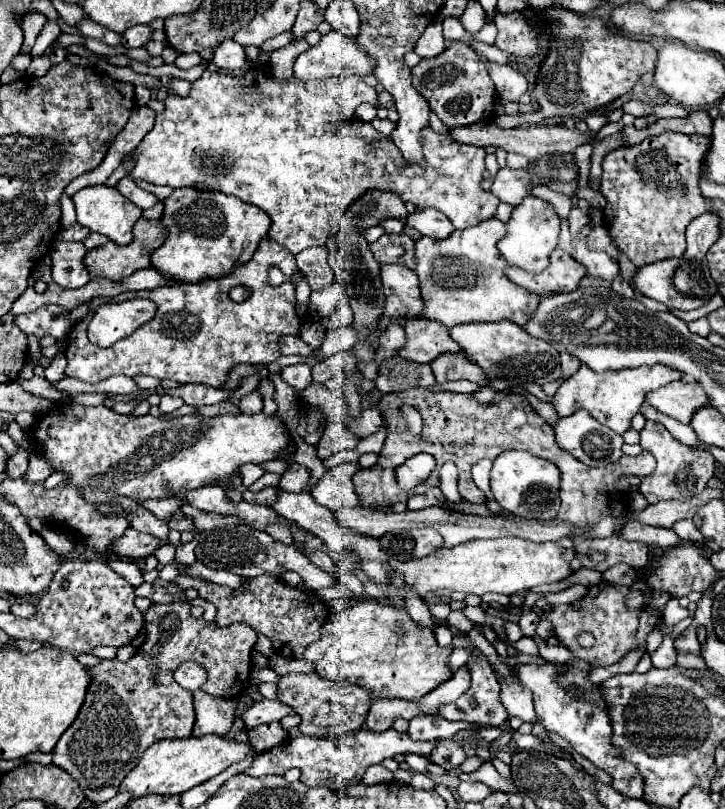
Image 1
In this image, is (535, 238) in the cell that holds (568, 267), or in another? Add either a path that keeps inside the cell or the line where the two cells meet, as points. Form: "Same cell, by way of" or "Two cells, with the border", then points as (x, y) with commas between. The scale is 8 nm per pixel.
Two cells, with the border (508, 266), (520, 267), (529, 273), (540, 273), (549, 266), (551, 255), (557, 248)

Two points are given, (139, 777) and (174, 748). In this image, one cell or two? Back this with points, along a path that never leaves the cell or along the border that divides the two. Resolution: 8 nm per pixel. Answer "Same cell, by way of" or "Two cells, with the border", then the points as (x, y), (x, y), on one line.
Same cell, by way of (140, 778), (159, 776), (160, 757)

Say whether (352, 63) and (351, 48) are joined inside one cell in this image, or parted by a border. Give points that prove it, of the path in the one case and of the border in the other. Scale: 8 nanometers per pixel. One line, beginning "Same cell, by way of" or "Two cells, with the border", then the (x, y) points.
Same cell, by way of (352, 56)

